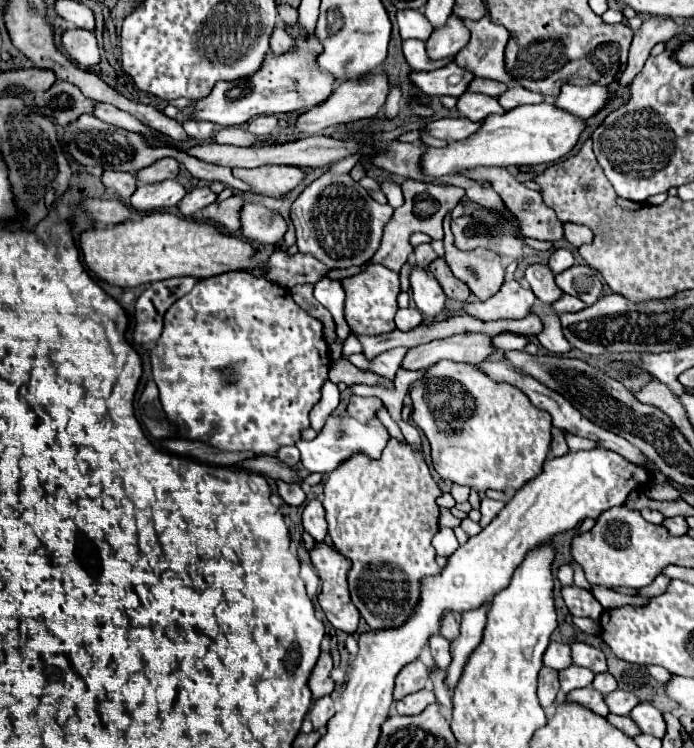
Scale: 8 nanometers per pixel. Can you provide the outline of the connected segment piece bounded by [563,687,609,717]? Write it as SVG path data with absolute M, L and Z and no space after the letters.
M583 687L583 689L575 689L575 691L569 691L563 699L563 703L577 703L577 705L583 705L587 707L589 711L605 717L609 711L607 711L607 705L603 703L603 693L595 691L593 687Z

